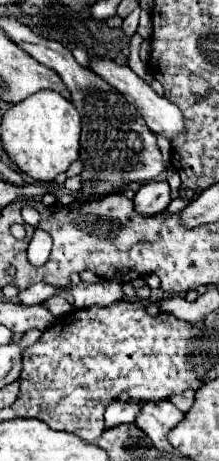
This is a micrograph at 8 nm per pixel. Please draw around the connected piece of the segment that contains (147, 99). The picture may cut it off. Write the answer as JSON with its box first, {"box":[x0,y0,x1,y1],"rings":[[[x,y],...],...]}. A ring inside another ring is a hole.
{"box":[89,59,185,141],"rings":[[[95,59],[89,67],[95,69],[97,75],[105,77],[105,81],[109,81],[131,105],[135,105],[137,111],[143,115],[145,123],[149,125],[149,129],[153,129],[153,133],[157,133],[159,137],[165,137],[165,139],[173,141],[173,139],[177,139],[177,137],[185,131],[185,117],[183,117],[181,109],[179,109],[175,103],[167,101],[167,97],[157,95],[157,93],[155,93],[141,77],[137,77],[127,65],[125,65],[125,67],[119,67],[119,65],[115,65],[113,61],[109,61],[109,59]]]}

